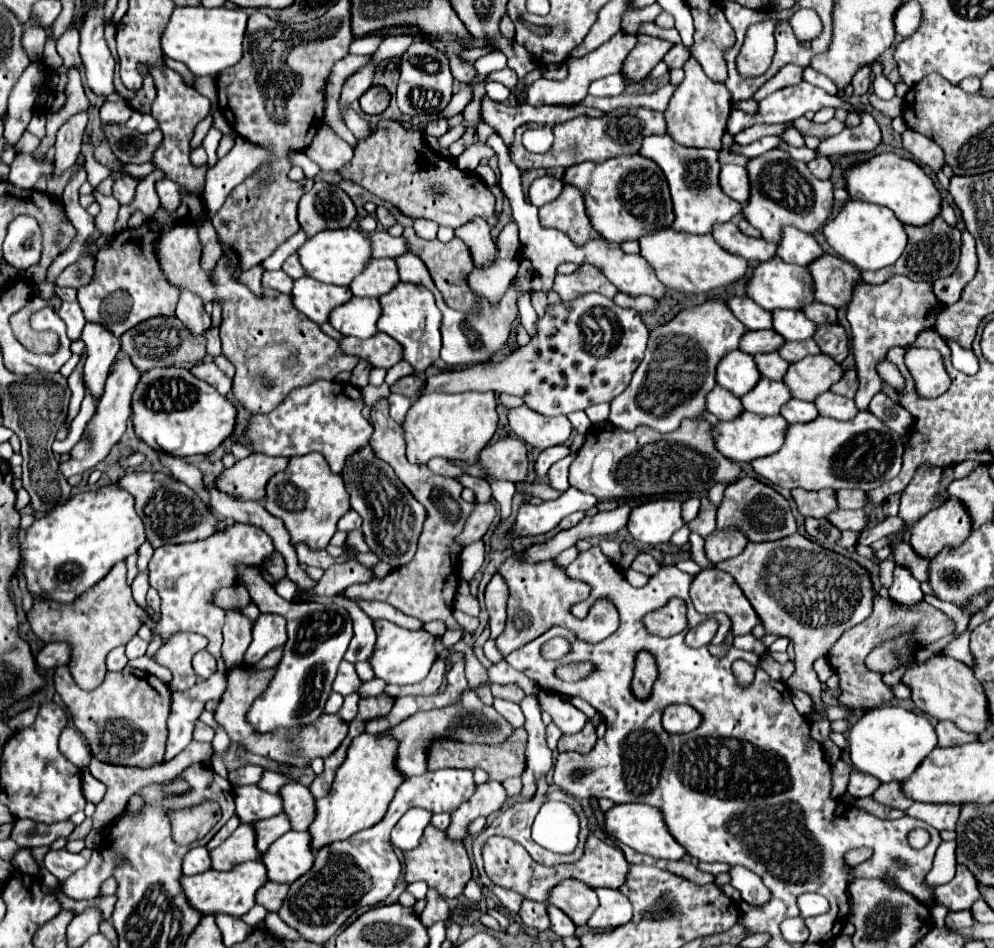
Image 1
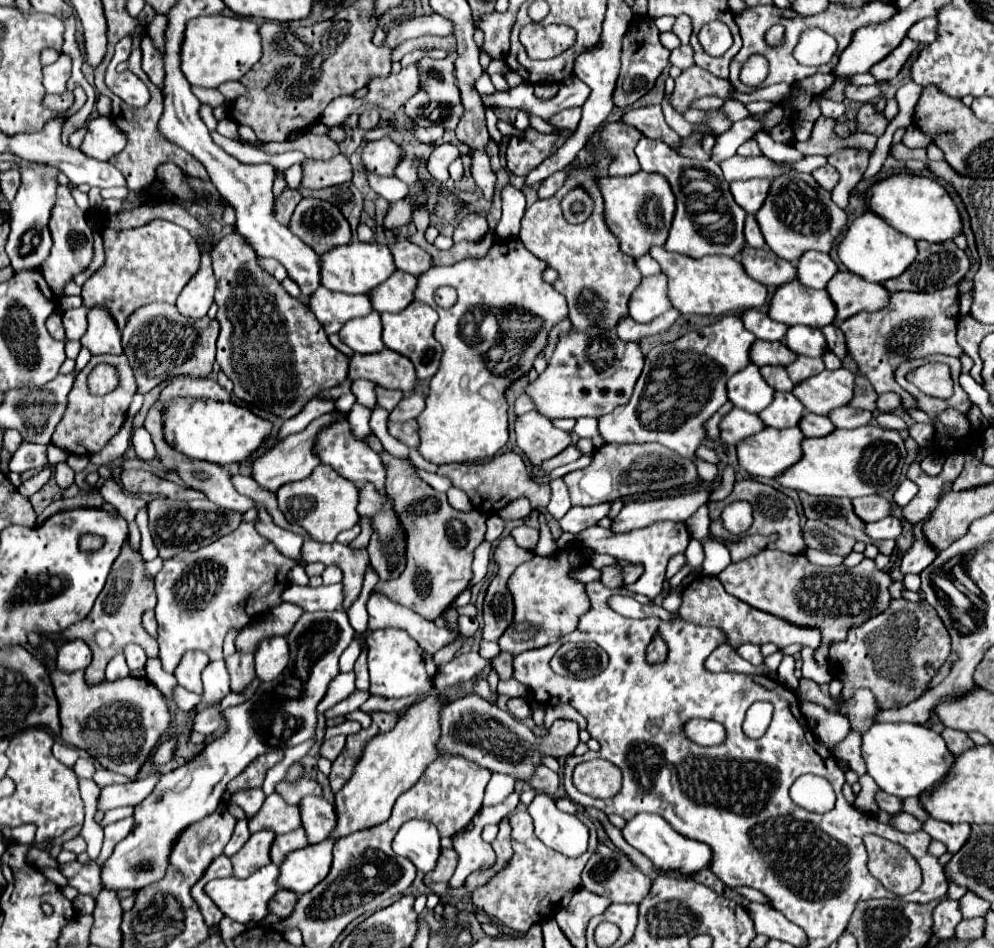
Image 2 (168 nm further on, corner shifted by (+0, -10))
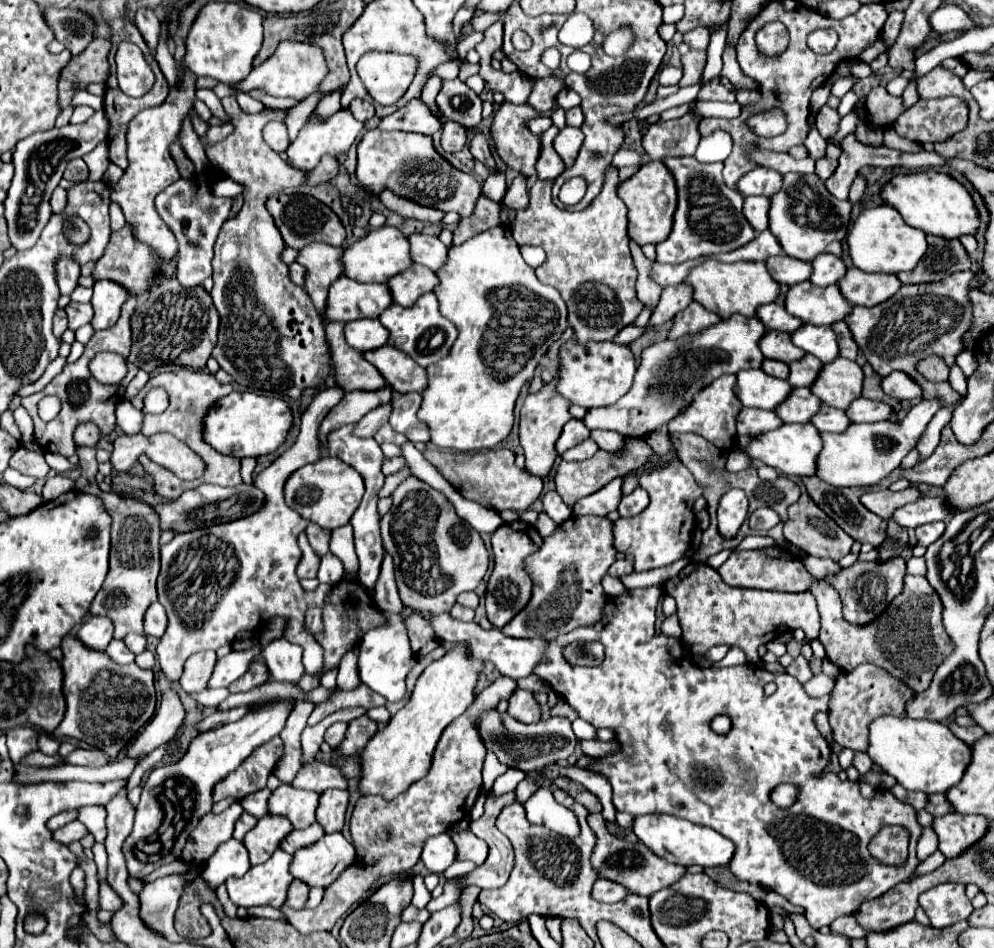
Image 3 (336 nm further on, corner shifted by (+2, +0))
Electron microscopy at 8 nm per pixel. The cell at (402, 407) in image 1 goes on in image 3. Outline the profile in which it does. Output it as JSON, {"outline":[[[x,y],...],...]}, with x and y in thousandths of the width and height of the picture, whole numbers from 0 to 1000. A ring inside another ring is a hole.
{"outline":[[[405,416],[395,426],[395,437],[391,441],[391,447],[397,456],[407,458],[413,462],[413,466],[432,466],[430,449],[420,443],[420,432],[424,426],[422,416]]]}

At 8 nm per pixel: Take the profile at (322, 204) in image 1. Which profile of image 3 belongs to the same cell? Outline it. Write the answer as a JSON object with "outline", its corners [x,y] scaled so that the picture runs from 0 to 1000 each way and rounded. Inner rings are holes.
{"outline":[[[275,205],[269,211],[269,222],[273,224],[285,253],[289,259],[303,264],[305,259],[309,259],[311,255],[327,255],[333,259],[343,259],[347,253],[347,241],[341,232],[341,228],[325,213],[321,213],[315,207],[309,205]]]}

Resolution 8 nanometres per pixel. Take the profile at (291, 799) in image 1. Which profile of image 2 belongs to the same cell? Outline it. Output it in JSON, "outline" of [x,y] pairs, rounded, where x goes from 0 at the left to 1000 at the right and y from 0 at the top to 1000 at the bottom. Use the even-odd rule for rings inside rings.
{"outline":[[[309,840],[303,844],[301,852],[307,878],[311,882],[311,890],[329,886],[339,869],[337,850],[329,846],[325,840]]]}

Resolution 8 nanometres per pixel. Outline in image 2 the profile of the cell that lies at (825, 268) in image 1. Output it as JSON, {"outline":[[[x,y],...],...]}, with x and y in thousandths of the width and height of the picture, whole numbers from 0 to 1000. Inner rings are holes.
{"outline":[[[842,287],[832,300],[832,308],[842,323],[842,340],[862,329],[882,329],[894,323],[896,308],[888,300],[878,300],[856,287]]]}

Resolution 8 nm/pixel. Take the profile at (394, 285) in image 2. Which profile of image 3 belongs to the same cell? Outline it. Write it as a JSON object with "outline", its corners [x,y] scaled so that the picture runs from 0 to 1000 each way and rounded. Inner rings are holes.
{"outline":[[[415,278],[413,283],[397,289],[391,297],[389,297],[395,319],[403,321],[403,323],[413,323],[420,319],[420,314],[428,308],[436,308],[436,302],[440,302],[440,293],[438,287]]]}

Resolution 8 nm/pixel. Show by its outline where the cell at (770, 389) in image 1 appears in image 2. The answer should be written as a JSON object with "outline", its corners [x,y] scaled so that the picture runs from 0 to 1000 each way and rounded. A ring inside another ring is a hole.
{"outline":[[[782,414],[774,430],[770,430],[764,441],[776,451],[796,451],[802,449],[810,437],[810,428],[798,418],[798,414]]]}

